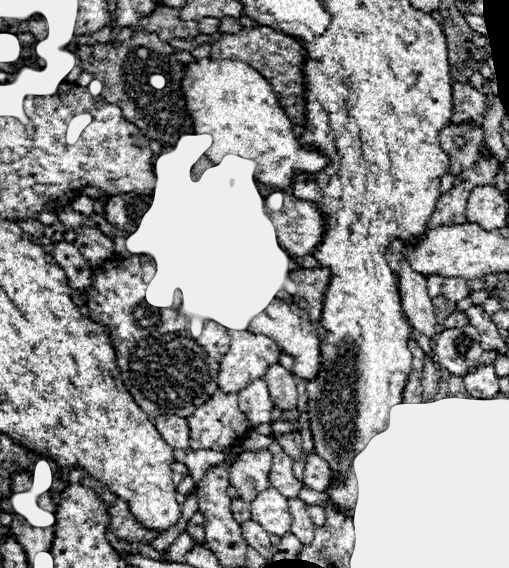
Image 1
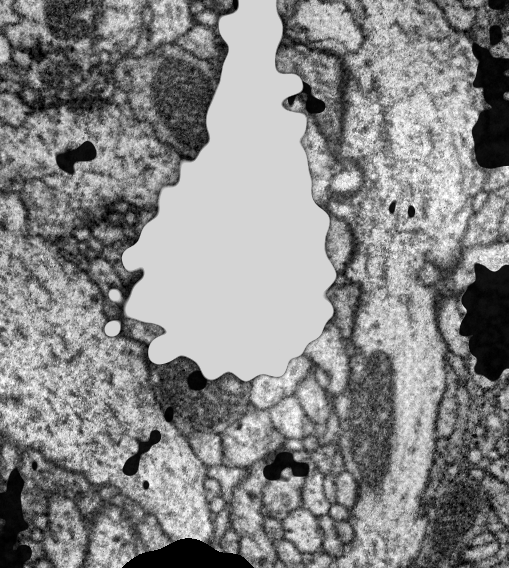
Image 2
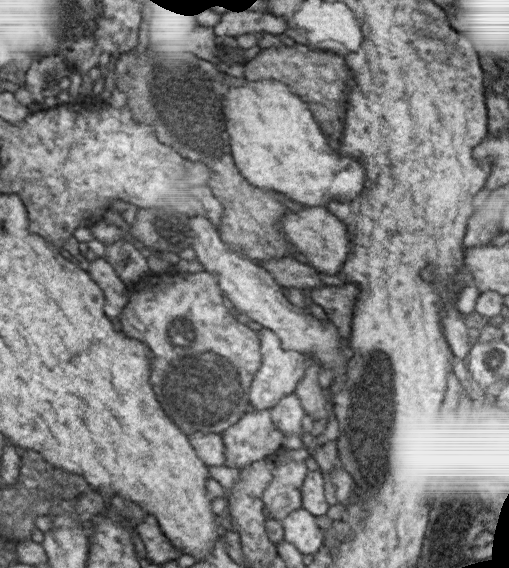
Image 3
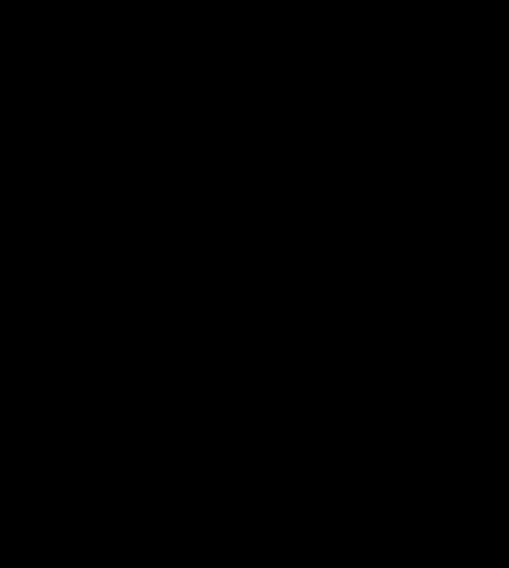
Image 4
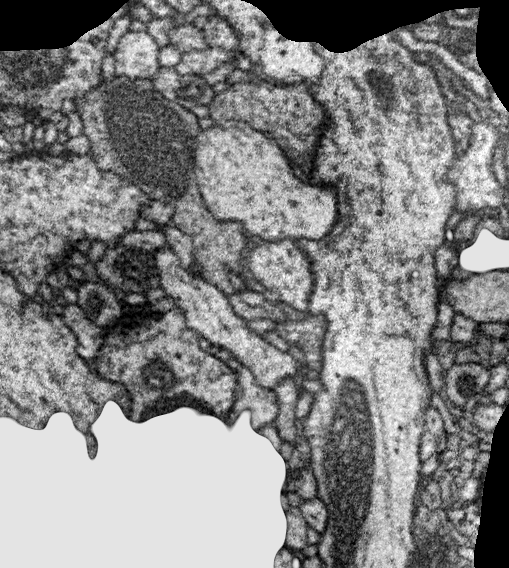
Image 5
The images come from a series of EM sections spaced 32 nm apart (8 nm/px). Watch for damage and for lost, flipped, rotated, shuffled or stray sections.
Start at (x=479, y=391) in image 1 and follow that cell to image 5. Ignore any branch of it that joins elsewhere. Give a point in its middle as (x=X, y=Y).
(x=490, y=418)

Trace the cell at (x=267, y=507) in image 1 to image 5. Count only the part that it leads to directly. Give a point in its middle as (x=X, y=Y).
(x=282, y=567)

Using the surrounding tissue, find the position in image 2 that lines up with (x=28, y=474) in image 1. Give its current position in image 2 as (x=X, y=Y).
(x=60, y=490)

